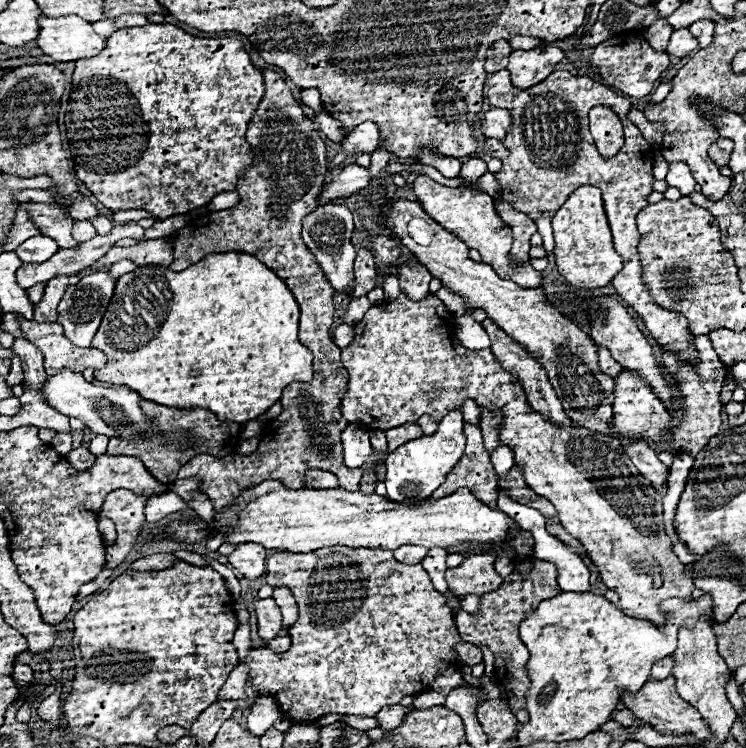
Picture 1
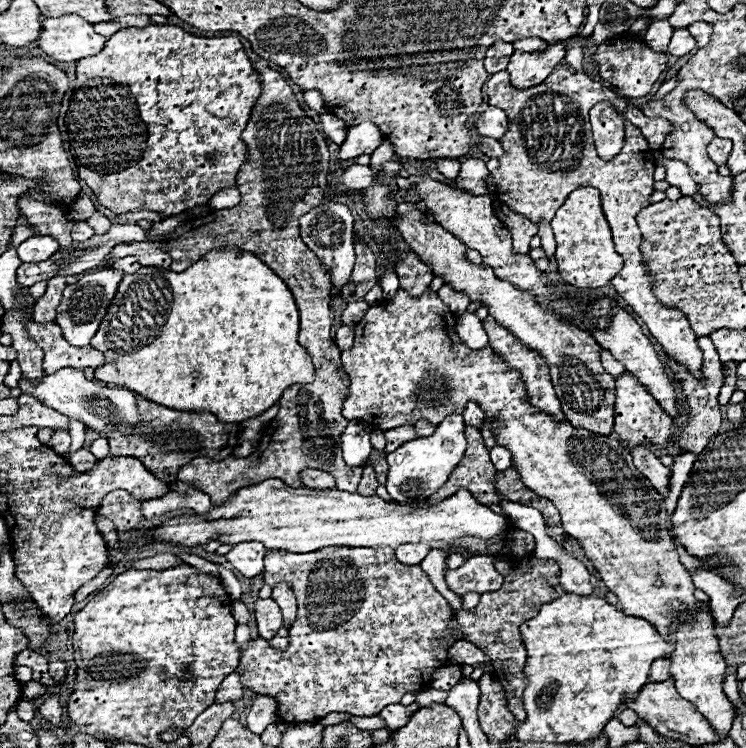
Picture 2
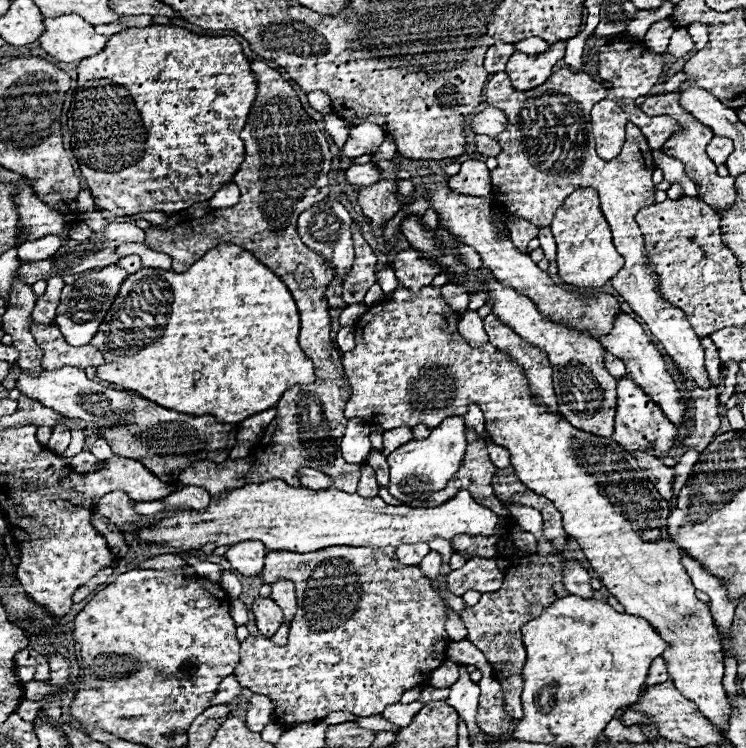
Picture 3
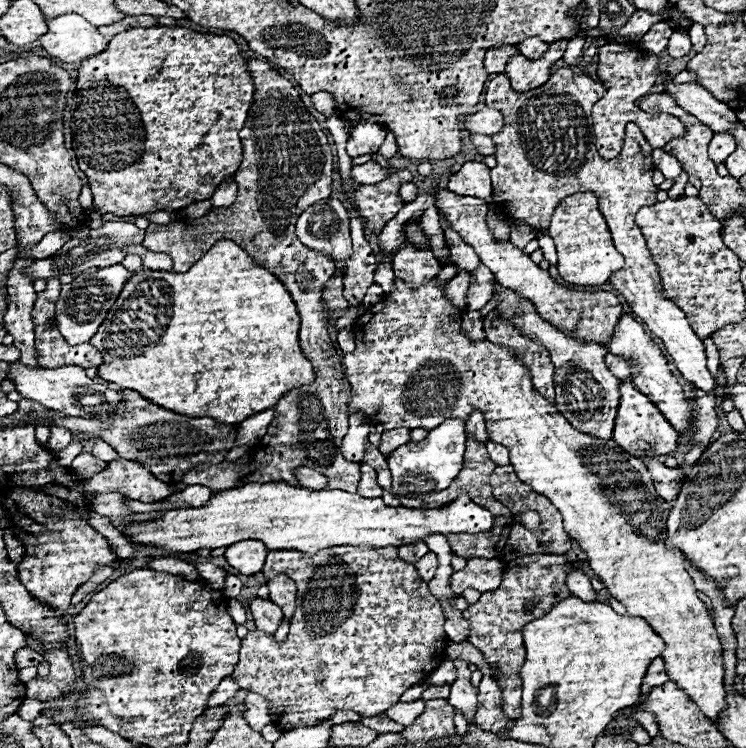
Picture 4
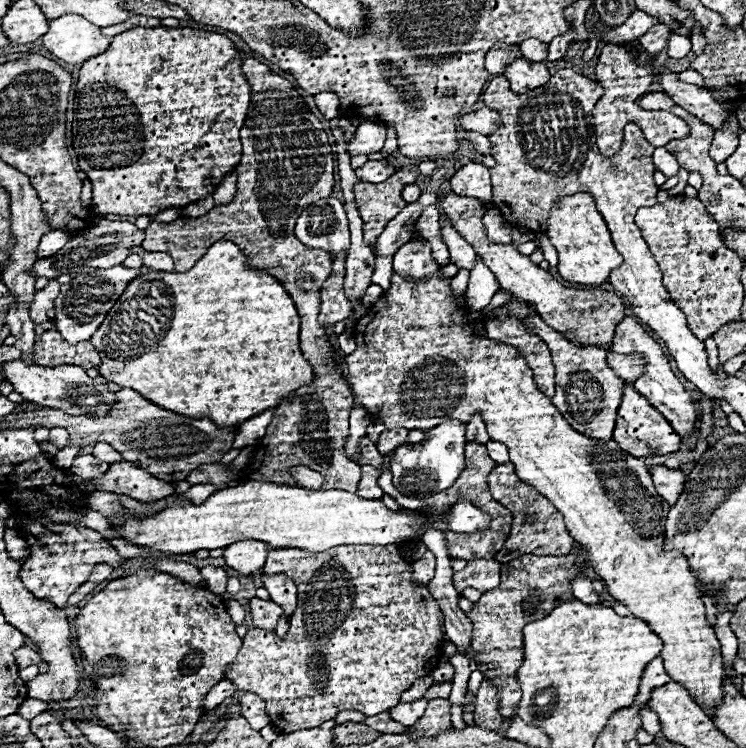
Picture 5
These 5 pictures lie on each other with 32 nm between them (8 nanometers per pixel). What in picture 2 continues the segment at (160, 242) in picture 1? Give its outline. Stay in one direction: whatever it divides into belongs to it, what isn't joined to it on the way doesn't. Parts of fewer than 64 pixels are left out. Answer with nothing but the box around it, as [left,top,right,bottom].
[112,242,172,268]

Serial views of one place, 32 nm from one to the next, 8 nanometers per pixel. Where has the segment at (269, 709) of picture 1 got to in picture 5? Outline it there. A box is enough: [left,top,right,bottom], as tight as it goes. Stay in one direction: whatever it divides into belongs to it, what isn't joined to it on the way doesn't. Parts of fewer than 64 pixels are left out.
[240,694,268,730]

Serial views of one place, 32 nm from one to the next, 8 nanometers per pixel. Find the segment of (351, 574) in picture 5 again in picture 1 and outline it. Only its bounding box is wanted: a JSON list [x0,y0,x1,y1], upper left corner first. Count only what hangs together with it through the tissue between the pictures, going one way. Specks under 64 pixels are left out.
[242,548,462,722]

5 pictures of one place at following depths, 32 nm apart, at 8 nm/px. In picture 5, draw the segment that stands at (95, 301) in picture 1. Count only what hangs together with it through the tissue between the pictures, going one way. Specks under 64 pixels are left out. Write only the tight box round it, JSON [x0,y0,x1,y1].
[54,264,152,344]

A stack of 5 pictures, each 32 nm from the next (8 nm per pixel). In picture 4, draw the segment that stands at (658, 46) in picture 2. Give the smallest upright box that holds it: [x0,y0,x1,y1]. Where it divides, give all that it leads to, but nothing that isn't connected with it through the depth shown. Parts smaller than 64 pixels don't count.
[640,22,672,54]

